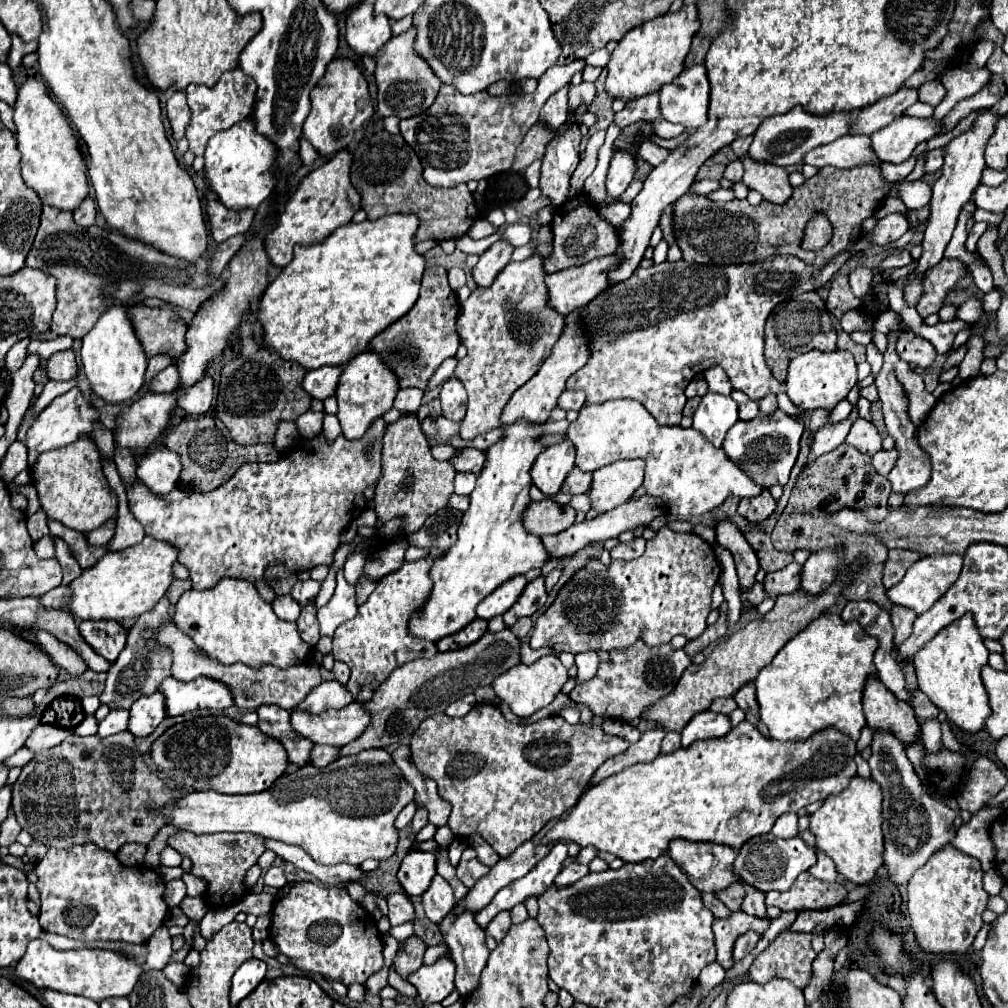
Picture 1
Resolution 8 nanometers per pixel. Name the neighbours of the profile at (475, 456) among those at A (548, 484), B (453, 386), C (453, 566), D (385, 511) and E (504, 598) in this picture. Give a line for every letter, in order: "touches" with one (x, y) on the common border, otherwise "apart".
A: apart
B: apart
C: touches (483, 463)
D: touches (453, 466)
E: apart

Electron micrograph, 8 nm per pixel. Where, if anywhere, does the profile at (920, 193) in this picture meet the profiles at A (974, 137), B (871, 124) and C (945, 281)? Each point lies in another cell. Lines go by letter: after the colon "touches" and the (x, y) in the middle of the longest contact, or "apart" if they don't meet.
A: touches (930, 196)
B: apart
C: apart

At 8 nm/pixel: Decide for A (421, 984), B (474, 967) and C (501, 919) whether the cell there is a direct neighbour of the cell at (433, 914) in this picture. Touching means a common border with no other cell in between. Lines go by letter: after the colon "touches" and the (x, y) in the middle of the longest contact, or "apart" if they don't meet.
A: apart
B: touches (446, 916)
C: apart

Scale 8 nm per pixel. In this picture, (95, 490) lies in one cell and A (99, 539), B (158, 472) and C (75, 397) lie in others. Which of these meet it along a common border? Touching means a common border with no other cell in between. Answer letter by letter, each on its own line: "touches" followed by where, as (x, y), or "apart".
A: touches (101, 525)
B: apart
C: touches (62, 446)

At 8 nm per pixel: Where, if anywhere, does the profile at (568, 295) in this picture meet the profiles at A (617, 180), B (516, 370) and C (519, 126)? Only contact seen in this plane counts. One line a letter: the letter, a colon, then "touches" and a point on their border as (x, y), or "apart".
A: apart
B: touches (548, 300)
C: apart

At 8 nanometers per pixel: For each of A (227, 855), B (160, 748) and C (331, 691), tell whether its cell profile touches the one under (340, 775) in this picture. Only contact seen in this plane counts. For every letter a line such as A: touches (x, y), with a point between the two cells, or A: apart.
A: touches (223, 831)
B: touches (236, 793)
C: apart

